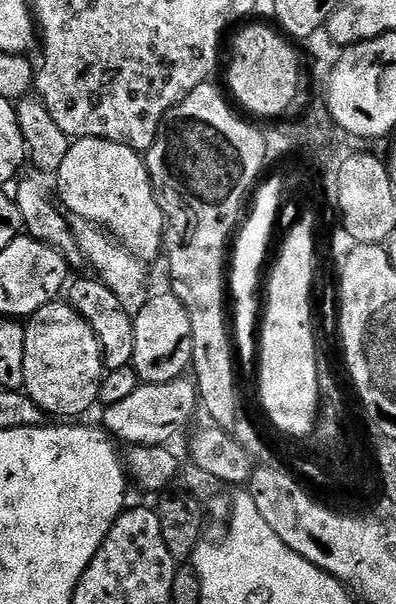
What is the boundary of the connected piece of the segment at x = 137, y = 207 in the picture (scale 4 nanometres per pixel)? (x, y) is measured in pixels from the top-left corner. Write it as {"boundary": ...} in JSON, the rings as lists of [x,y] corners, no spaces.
{"boundary":[[[95,136],[75,139],[56,173],[56,180],[57,199],[70,216],[96,222],[144,262],[163,255],[162,239],[168,221],[158,204],[145,159],[133,148]]]}

